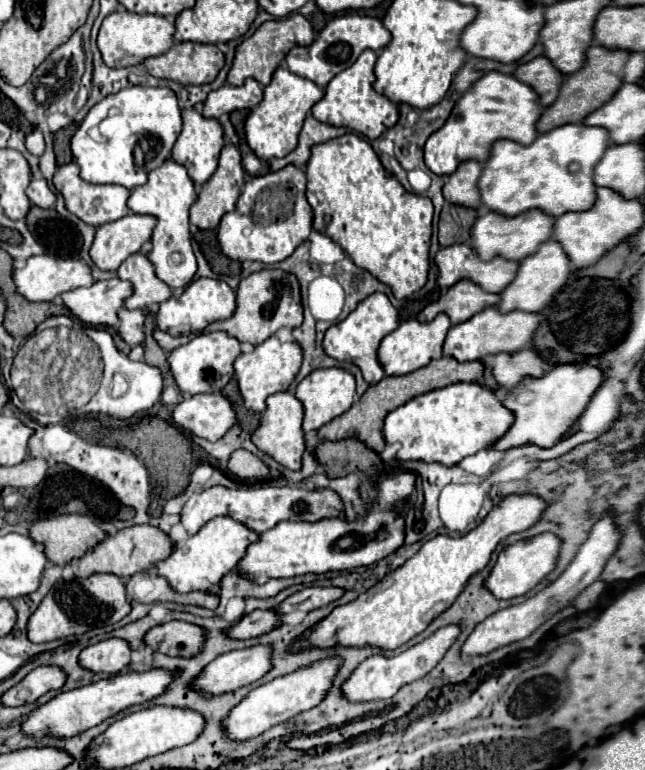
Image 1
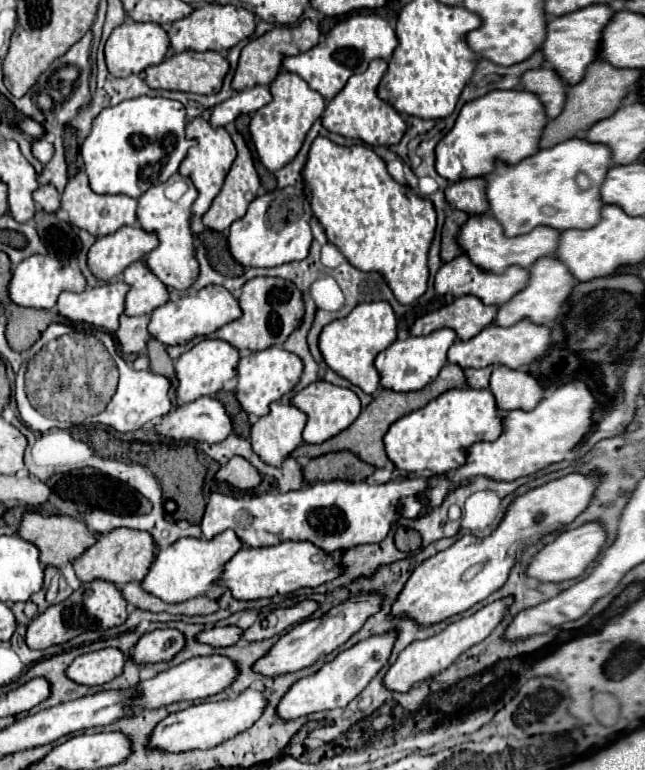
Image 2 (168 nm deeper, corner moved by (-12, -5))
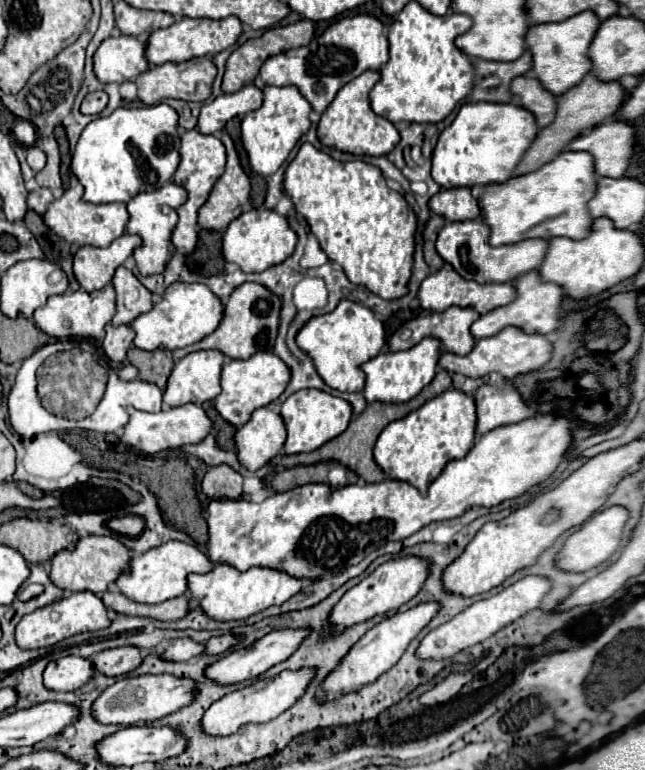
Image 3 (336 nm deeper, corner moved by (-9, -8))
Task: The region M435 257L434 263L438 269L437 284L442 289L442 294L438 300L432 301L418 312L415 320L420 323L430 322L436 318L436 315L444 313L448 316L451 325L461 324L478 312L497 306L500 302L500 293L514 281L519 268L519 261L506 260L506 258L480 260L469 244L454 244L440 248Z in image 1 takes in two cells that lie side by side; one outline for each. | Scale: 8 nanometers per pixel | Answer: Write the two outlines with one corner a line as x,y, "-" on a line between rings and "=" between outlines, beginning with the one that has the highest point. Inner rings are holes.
454,244
440,248
435,257
434,263
438,269
437,284
442,290
451,288
460,280
470,280
470,282
478,284
485,292
500,295
504,288
514,281
519,268
519,261
506,260
506,258
497,257
489,261
480,260
476,251
469,244
=
460,280
451,288
442,290
438,300
427,304
421,312
418,312
415,320
420,323
430,322
436,315
444,313
451,325
461,324
478,312
497,306
498,302
500,302
499,294
485,292
470,280

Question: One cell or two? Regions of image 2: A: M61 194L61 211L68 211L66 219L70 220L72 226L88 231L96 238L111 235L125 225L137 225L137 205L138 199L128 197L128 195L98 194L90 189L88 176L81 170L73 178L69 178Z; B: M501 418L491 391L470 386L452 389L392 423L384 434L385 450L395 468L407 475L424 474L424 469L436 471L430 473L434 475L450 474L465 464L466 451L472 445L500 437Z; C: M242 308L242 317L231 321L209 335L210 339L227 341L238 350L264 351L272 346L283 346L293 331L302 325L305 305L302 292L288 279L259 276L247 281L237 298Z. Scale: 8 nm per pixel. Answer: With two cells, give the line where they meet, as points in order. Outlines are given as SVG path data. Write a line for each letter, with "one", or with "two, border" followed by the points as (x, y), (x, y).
A: one
B: one
C: one

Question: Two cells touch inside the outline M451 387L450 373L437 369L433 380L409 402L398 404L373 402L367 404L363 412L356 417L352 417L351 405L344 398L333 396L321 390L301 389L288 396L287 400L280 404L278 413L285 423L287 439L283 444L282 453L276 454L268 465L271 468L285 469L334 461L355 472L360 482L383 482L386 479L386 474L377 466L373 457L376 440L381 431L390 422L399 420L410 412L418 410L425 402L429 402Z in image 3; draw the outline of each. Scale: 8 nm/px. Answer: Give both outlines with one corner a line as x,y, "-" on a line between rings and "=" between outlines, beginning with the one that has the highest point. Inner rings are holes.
437,369
436,374
425,388
414,396
412,400
405,403
398,404
382,404
382,402
373,402
372,404
367,404
366,408
363,409
361,414
356,417
352,417
347,428
339,435
329,440
323,444
323,446
313,450
313,452
287,455
285,453
276,454
272,460
269,461
268,465
271,468
293,468
295,466
309,466
313,464
319,464
321,462
334,461
338,462
339,465
346,466
352,472
357,474
360,482
364,483
378,483
383,482
386,479
386,474
383,470
377,466
377,463
373,457
373,451
376,444
377,437
381,434
381,431
390,422
399,420
404,416
407,416
410,412
418,410
421,408
425,402
429,402
435,396
439,396
445,390
449,390
452,387
452,380
450,373
442,369
=
301,389
287,397
278,409
287,430
282,453
287,455
313,452
329,440
339,436
352,419
352,409
344,398
314,389

